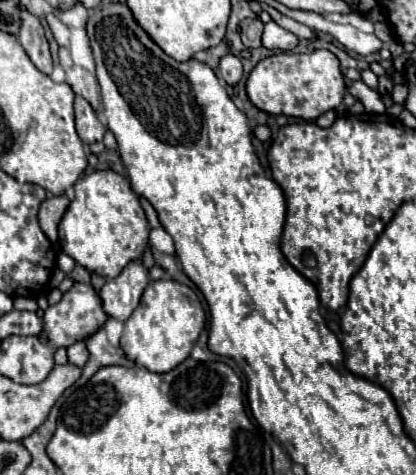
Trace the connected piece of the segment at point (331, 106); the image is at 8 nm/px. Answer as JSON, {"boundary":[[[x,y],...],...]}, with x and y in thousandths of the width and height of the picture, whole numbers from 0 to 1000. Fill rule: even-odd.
{"boundary":[[[760,105],[740,114],[654,114],[615,135],[591,173],[591,198],[620,232],[726,253],[760,253],[779,236],[808,232],[822,219],[827,194],[832,177],[813,122],[788,105]]]}

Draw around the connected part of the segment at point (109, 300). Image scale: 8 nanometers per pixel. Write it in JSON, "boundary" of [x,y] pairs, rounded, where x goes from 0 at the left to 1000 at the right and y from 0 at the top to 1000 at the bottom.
{"boundary":[[[313,552],[279,585],[255,589],[236,623],[264,674],[303,678],[356,598],[356,573],[337,552]]]}

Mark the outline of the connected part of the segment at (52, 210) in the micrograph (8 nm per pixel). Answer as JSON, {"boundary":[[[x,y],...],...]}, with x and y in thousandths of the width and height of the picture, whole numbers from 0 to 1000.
{"boundary":[[[120,408],[96,429],[96,451],[91,451],[96,480],[115,497],[120,509],[139,509],[139,467],[144,467],[154,442],[163,438],[163,429],[168,429],[168,421],[159,408],[144,408],[144,413]]]}

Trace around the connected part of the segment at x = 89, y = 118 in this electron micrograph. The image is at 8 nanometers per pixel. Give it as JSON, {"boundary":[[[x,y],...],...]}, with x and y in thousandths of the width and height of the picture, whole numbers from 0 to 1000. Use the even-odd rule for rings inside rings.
{"boundary":[[[183,202],[178,211],[178,236],[183,236],[183,278],[202,303],[240,299],[250,286],[250,265],[240,261],[226,227],[216,215],[197,202]]]}

